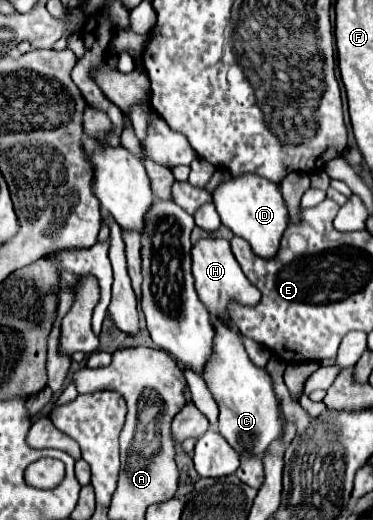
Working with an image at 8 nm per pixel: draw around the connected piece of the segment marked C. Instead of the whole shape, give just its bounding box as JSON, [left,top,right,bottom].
[205,319,283,457]

